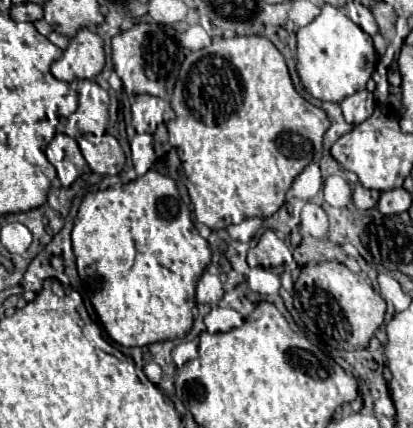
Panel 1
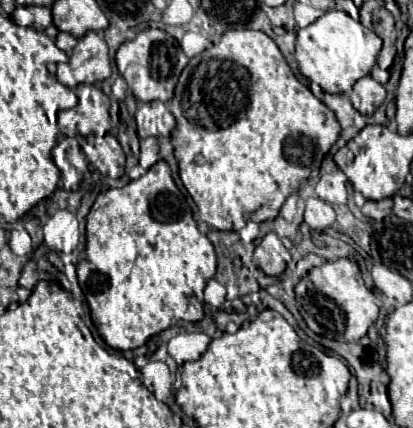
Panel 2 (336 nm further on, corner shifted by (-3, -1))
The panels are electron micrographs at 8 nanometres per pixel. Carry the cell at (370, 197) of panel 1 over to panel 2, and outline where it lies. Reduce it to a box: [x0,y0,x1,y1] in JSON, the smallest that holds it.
[361,198,393,220]

